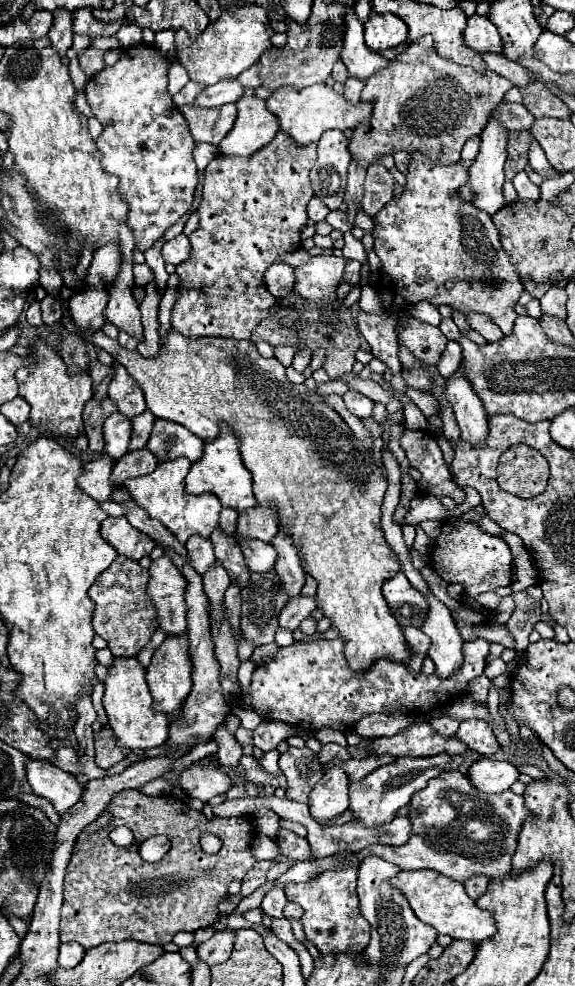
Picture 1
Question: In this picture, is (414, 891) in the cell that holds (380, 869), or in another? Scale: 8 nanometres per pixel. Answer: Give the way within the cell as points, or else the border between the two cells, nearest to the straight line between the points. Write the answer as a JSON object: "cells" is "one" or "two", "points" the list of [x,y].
{"cells":"two","points":[[401,870],[399,874],[396,874],[390,880],[390,884],[393,884],[394,888],[399,888],[404,893],[414,914],[422,922],[432,927]]}

